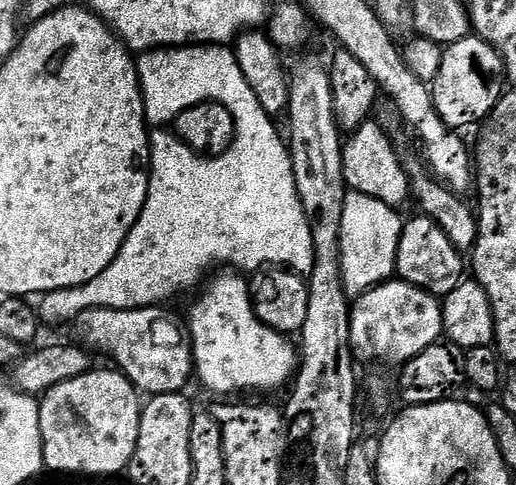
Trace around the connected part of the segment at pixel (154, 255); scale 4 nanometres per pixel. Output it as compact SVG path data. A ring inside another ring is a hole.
M217 44L152 48L137 57L138 86L142 89L142 111L147 125L173 125L174 119L184 110L197 104L213 102L224 106L233 118L233 139L229 147L221 149L217 154L199 154L183 140L179 140L173 131L151 131L148 136L150 181L138 219L130 225L128 235L119 246L114 260L98 276L86 284L77 284L75 288L61 288L45 293L37 301L39 304L36 304L36 312L43 325L65 325L76 314L92 308L128 310L161 305L166 302L162 300L169 296L192 287L194 283L197 285L203 279L202 271L213 264L229 266L246 274L267 266L277 266L297 272L303 278L309 277L314 265L314 243L306 211L296 190L289 147L283 135L281 138L276 130L273 117L257 101L240 66L234 68L235 63L233 51Z

